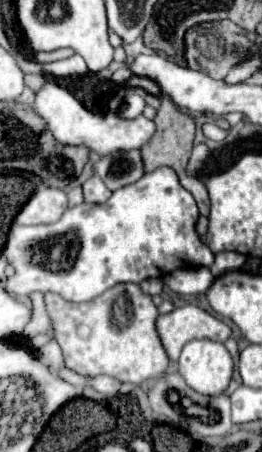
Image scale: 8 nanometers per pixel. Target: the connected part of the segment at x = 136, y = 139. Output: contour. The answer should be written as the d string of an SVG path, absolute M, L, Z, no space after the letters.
M54 82L44 84L44 88L36 94L34 110L46 120L52 136L60 144L68 146L88 146L88 150L96 152L98 156L114 154L116 150L140 150L144 144L150 142L152 134L156 132L156 124L146 116L138 118L120 118L116 114L94 114L82 106L66 88L60 88Z

